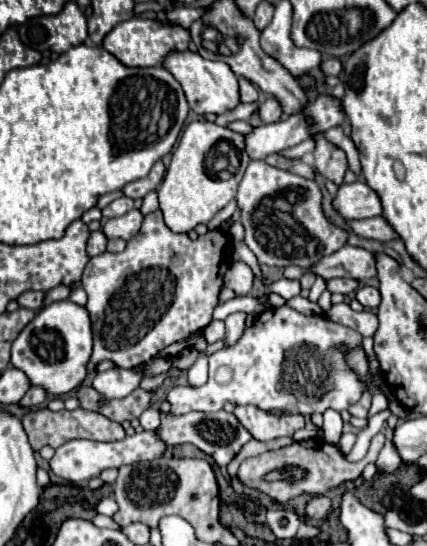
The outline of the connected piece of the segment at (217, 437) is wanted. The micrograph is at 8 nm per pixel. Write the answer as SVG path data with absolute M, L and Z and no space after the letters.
M220 410L220 412L188 412L182 416L172 416L168 412L162 412L162 426L160 426L160 436L168 446L176 446L176 444L194 444L196 448L200 448L202 452L206 452L208 456L212 456L212 460L218 466L226 466L236 454L238 450L252 438L248 430L244 430L244 426L240 426L240 422L236 420L234 414Z

